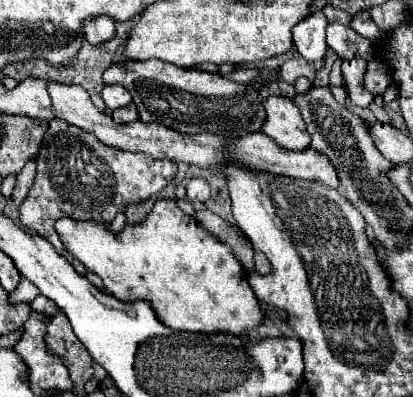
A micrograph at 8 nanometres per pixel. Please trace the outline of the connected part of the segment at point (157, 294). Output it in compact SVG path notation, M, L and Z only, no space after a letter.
M158 200L146 222L138 226L124 226L124 230L116 236L108 230L108 226L94 226L94 222L70 222L70 218L60 218L56 222L56 230L58 234L62 234L62 242L66 242L66 248L88 270L96 272L102 278L108 294L122 302L150 302L158 320L172 330L204 334L228 332L244 336L264 322L264 310L248 284L242 264L234 258L234 252L214 234L198 226L192 216L184 214L174 200Z

